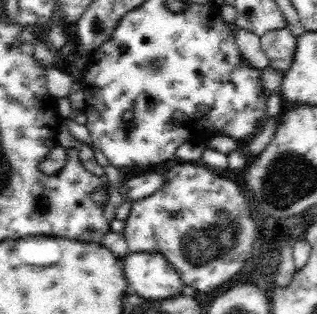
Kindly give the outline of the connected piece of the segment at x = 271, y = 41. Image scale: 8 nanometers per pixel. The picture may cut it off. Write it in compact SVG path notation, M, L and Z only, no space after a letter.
M288 27L272 29L261 36L261 45L270 57L270 68L285 74L292 62L297 36Z

